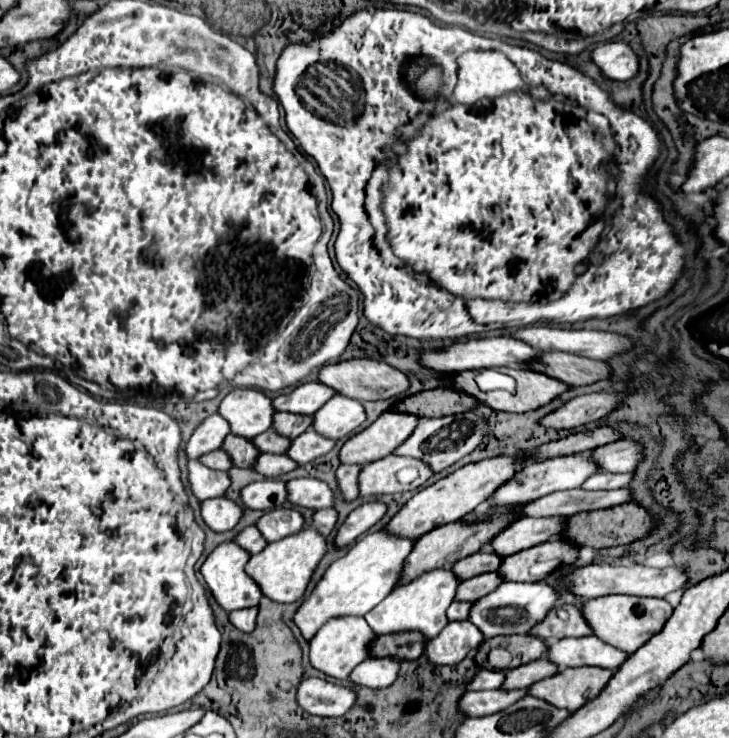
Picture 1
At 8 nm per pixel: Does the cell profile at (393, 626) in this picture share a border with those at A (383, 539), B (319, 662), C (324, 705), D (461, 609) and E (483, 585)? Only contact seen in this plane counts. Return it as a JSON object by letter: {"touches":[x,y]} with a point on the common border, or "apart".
{"A":{"touches":[380,601]},"B":{"touches":[369,626]},"C":"apart","D":{"touches":[447,609]},"E":{"touches":[455,590]}}

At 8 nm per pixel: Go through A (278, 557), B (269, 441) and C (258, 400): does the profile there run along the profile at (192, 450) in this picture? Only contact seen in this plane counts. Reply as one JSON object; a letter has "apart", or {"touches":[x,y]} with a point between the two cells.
{"A":"apart","B":"apart","C":{"touches":[224,420]}}

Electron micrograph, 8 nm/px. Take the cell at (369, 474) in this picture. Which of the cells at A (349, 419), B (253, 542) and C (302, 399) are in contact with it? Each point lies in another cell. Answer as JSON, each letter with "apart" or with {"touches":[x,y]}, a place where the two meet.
{"A":"apart","B":"apart","C":"apart"}

